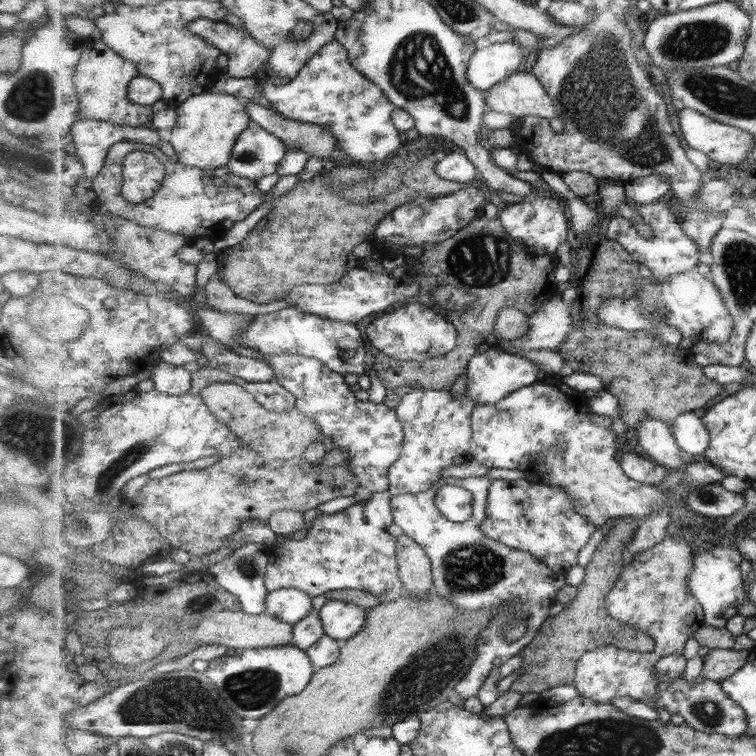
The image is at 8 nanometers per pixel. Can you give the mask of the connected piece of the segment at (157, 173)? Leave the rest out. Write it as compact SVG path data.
M135 150L125 156L121 172L123 172L123 186L121 186L120 196L131 204L143 204L145 200L153 198L163 185L165 177L164 165L151 152Z

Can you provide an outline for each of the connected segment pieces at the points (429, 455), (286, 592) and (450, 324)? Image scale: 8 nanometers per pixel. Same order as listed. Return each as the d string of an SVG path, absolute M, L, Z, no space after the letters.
M417 389L403 397L396 411L402 419L406 442L399 460L389 470L391 498L430 489L443 476L443 469L469 461L475 407L467 392L455 396L450 391Z
M279 589L267 594L267 614L289 624L297 624L313 608L313 596L299 589Z
M416 301L384 313L365 328L367 339L374 348L391 358L409 362L423 362L428 358L449 354L458 346L458 332L451 317L441 316L435 310Z

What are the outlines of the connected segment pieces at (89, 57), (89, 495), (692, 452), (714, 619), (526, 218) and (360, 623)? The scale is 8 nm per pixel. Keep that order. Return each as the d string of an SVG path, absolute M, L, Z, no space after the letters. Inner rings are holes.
M99 40L83 44L82 57L74 74L79 94L80 116L119 124L119 126L150 126L154 116L152 106L138 105L129 99L129 84L140 75L137 65L123 58L113 48Z
M204 367L193 372L192 376L191 392L183 396L171 396L156 388L149 392L135 389L121 395L107 395L89 411L78 409L77 417L85 426L80 451L65 464L63 474L61 470L51 474L47 490L55 492L47 492L45 502L63 502L67 513L81 510L102 513L113 498L120 496L121 488L137 476L177 462L193 463L215 455L223 459L242 448L244 441L231 434L203 400L202 392L207 386L215 383L238 384L251 393L261 406L277 412L296 406L296 396L279 382L248 382L223 370Z
M688 412L677 417L672 432L685 456L702 459L710 446L710 432L697 412Z
M713 545L708 549L699 548L695 556L695 568L689 576L692 594L704 608L707 625L725 627L728 620L740 615L741 606L749 601L749 592L745 592L745 578L741 572L743 554L739 549L729 546Z
M535 197L521 203L504 205L497 218L501 219L511 237L535 255L555 256L561 244L568 240L569 218L565 212L565 203L559 202L557 197Z
M328 600L319 610L326 634L342 642L365 628L367 612L365 607L342 600Z

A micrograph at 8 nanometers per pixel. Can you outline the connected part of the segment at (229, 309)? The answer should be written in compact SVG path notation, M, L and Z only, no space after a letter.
M215 274L204 288L206 303L211 309L224 314L243 314L255 316L278 312L290 306L285 300L271 302L269 304L257 304L251 300L239 297L239 295L225 282L221 274Z

